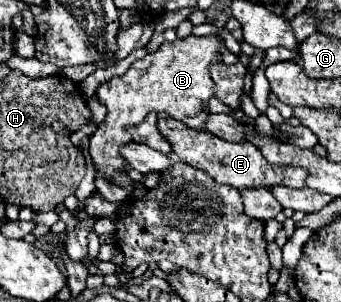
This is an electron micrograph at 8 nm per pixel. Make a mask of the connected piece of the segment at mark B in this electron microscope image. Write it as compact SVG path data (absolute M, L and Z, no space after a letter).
M219 33L203 37L189 35L177 41L163 41L155 53L137 59L125 75L113 77L97 89L99 101L107 107L107 115L97 125L97 131L89 141L95 173L103 173L107 183L115 183L115 173L127 173L127 161L121 155L121 147L133 143L127 127L141 125L141 121L151 111L163 111L169 117L187 123L191 129L205 129L205 121L211 115L209 99L215 97L209 67L215 61L223 61L223 53L219 49L221 45L225 45L225 39Z

